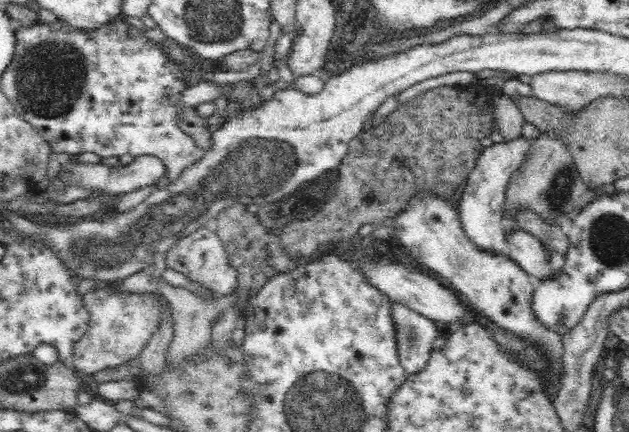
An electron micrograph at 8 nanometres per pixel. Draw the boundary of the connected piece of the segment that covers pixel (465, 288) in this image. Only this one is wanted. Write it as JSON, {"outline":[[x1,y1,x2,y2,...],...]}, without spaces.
{"outline":[[418,188,414,190,403,210,388,223,395,230,396,240,404,244,414,254,414,258,446,278,450,282,449,286,463,296,473,309,489,317,505,331,511,331,541,345,550,354,549,368,561,364,563,335,542,328,534,319,534,313,530,309,534,287,528,279,529,272,509,256,496,256,480,251,464,235,458,216,449,196,436,194,427,188]]}

